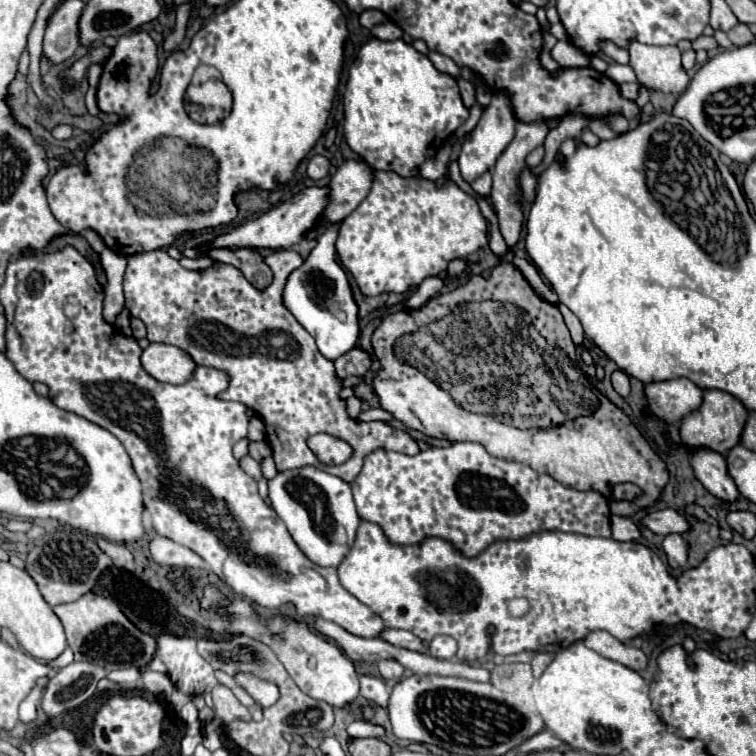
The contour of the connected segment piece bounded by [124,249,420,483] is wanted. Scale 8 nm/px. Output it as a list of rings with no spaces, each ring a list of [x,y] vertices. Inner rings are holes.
[[[162,249],[130,255],[128,267],[124,273],[126,307],[130,311],[130,317],[136,317],[146,325],[148,341],[158,341],[158,343],[168,343],[168,345],[180,347],[194,359],[194,363],[200,363],[206,367],[220,367],[222,371],[228,371],[230,387],[224,393],[220,393],[218,397],[224,401],[244,403],[264,421],[268,445],[272,447],[272,455],[274,455],[278,471],[312,465],[320,471],[340,477],[346,483],[352,483],[354,477],[362,469],[364,457],[374,449],[388,449],[388,451],[416,455],[420,451],[418,443],[406,431],[394,429],[382,421],[356,423],[354,419],[348,417],[346,403],[338,397],[340,379],[334,373],[334,363],[324,359],[320,355],[320,351],[316,351],[314,337],[284,307],[282,291],[284,291],[286,279],[294,269],[298,269],[304,263],[304,259],[296,251],[284,249],[284,251],[266,255],[264,263],[272,269],[274,281],[268,289],[258,291],[246,281],[246,277],[242,275],[240,269],[236,269],[234,265],[228,265],[228,263],[216,261],[214,267],[208,267],[204,271],[188,271]],[[316,433],[330,433],[334,437],[348,441],[354,449],[354,455],[342,465],[324,465],[324,463],[316,461],[314,453],[306,447],[306,439]]]

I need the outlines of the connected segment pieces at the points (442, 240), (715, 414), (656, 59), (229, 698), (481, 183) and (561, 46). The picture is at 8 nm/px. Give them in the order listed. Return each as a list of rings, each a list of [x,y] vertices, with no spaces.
[[[376,171],[376,179],[368,197],[342,221],[336,253],[340,265],[356,279],[364,295],[380,293],[406,293],[412,287],[418,287],[430,275],[444,275],[452,259],[468,257],[488,243],[488,227],[480,213],[476,199],[464,193],[456,183],[446,179],[442,187],[434,181],[400,177],[390,171]]]
[[[706,389],[700,407],[682,417],[680,439],[684,439],[688,447],[712,447],[714,451],[726,455],[734,445],[740,443],[740,431],[744,429],[746,417],[748,417],[746,407],[734,395],[720,389]]]
[[[638,41],[628,43],[630,67],[640,85],[662,93],[684,93],[690,77],[682,67],[682,51],[676,45],[652,47]]]
[[[216,685],[212,689],[212,701],[214,701],[214,713],[220,721],[230,723],[234,719],[242,719],[242,721],[250,721],[250,709],[246,709],[236,697],[234,693],[224,687],[224,685]]]
[[[484,173],[484,175],[478,177],[476,181],[472,181],[470,187],[474,189],[476,195],[480,195],[480,197],[486,199],[486,197],[490,195],[490,187],[492,187],[492,177],[490,177],[490,173]]]
[[[558,41],[552,49],[552,59],[560,63],[560,67],[588,67],[590,55],[578,49],[572,41]]]

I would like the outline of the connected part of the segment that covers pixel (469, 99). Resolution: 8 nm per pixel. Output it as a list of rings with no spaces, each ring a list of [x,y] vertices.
[[[458,79],[458,87],[460,87],[460,95],[462,95],[462,103],[464,103],[464,107],[466,107],[466,109],[472,109],[472,105],[476,103],[472,85],[470,85],[466,79]]]

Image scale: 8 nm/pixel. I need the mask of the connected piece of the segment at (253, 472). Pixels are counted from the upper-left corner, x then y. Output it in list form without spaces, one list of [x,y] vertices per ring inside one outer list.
[[[249,455],[243,457],[239,461],[240,466],[242,469],[252,476],[256,481],[259,481],[262,477],[262,471],[260,464],[255,461],[253,458],[251,458]]]

